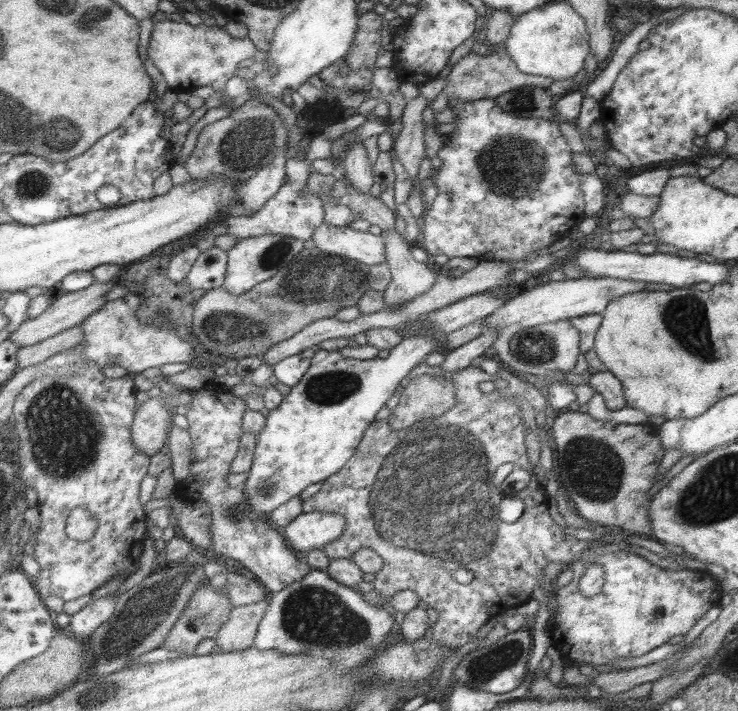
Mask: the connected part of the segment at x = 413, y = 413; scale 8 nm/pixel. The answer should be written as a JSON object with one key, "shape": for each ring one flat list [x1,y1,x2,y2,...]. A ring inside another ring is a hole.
{"shape":[[422,374,410,379,397,405,386,418,389,428,401,430,418,420,441,416,455,404,454,388,441,375]]}

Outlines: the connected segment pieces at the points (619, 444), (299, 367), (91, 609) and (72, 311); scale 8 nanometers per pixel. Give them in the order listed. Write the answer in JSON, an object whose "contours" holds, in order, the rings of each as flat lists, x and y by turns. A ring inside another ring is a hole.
{"contours":[[[575,409,554,418,548,436,552,437,557,453,557,482,566,499,573,502,576,515,607,529,619,527,625,534,651,534,647,516,651,498,647,491,655,483,664,456,657,431,658,427,649,422,602,422]],[[313,345,297,354,289,355,272,365,272,375,285,386,292,387,297,381,302,381,304,372,310,365,312,356,319,350,319,345]],[[113,594,90,600,82,610,70,616,67,632,73,633,78,639,87,640,100,624,113,615,115,602,116,596]],[[118,277,110,282,97,283,93,282,83,290,67,292,54,295,48,307,39,315,25,320,6,338,18,348,34,345,50,336,59,334,68,328,81,324,86,316,96,311,105,301,105,293,115,284,118,284]]]}

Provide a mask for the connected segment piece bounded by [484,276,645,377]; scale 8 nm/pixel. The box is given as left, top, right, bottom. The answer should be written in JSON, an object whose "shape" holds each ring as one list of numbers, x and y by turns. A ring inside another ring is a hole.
{"shape":[[585,276,577,279,548,281,541,286,534,286,529,291,522,290,508,298,507,302,499,310,484,319,486,330,493,329,498,334,491,347,495,349,496,356,507,363,513,372,521,376,543,377,546,373,544,368,539,368,539,366,535,366,531,362,520,362,511,356,509,341,516,331,574,316,600,314,610,300,624,294,639,292,644,288,645,283,634,280]]}

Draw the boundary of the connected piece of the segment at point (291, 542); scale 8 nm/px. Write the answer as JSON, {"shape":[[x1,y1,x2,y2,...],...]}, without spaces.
{"shape":[[307,512,293,518,282,530,281,534,287,545,297,552,322,550,322,548,345,533,345,518,333,513]]}

